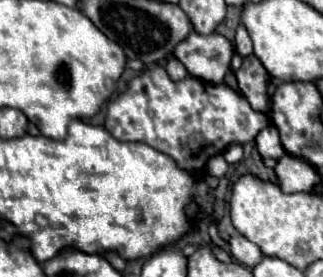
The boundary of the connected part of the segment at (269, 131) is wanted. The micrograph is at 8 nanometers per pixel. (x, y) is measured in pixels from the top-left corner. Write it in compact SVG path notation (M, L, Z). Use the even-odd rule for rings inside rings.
M267 126L259 132L259 136L255 138L257 142L257 150L263 158L281 158L285 154L281 142L279 142L279 132L275 126Z

